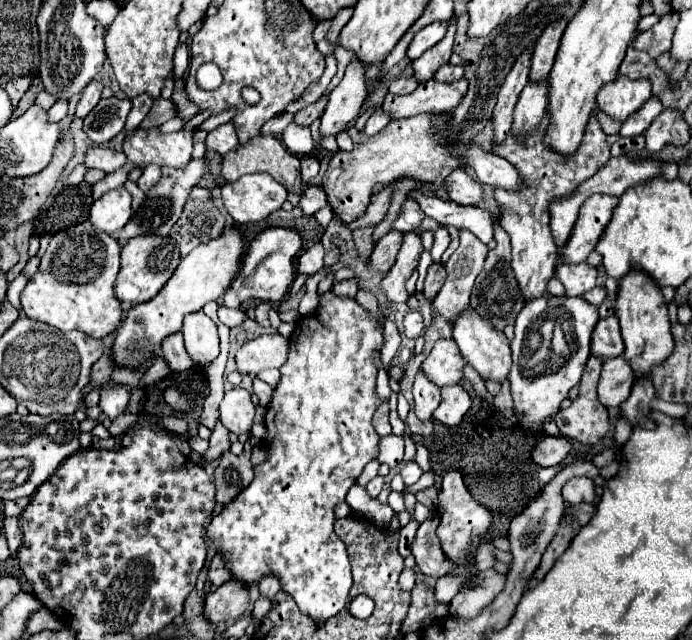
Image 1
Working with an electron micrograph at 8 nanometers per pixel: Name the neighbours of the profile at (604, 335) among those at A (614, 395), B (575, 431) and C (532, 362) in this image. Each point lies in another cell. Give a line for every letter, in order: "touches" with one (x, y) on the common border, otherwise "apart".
A: touches (613, 357)
B: touches (597, 356)
C: touches (591, 335)

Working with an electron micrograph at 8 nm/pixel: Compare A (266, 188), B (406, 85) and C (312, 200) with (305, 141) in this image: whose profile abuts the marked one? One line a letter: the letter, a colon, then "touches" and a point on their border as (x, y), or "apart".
A: apart
B: apart
C: apart

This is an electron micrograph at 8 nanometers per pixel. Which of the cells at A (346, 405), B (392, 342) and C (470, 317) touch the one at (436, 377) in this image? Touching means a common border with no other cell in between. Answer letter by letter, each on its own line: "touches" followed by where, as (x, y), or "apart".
A: apart
B: apart
C: touches (459, 350)

